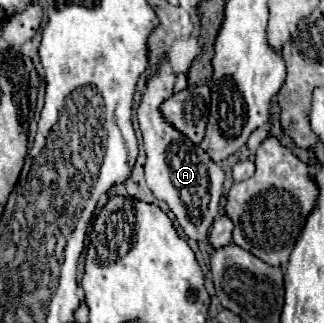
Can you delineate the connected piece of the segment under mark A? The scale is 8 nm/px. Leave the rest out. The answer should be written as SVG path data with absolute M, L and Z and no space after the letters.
M164 58L160 70L148 80L146 92L138 108L138 122L140 122L140 132L144 138L144 150L146 150L146 164L144 164L146 182L152 194L158 200L168 204L168 208L174 212L176 220L180 222L188 238L196 242L208 242L208 232L220 210L220 202L224 194L222 192L224 172L218 164L214 164L208 152L204 152L180 130L168 124L164 114L160 112L160 104L174 94L172 92L174 80L176 76L172 72L172 66Z

